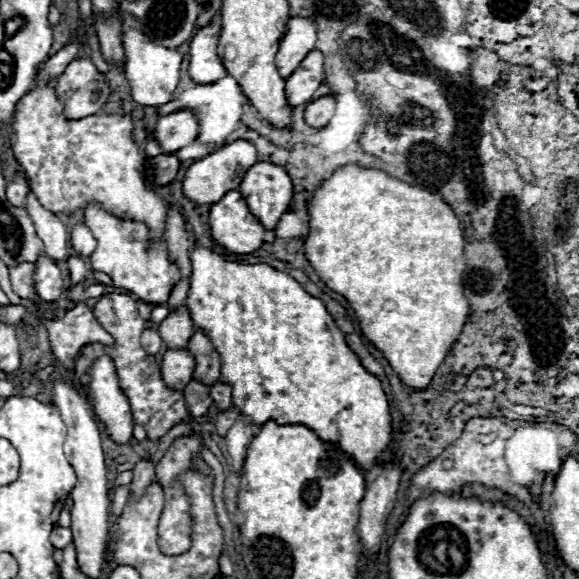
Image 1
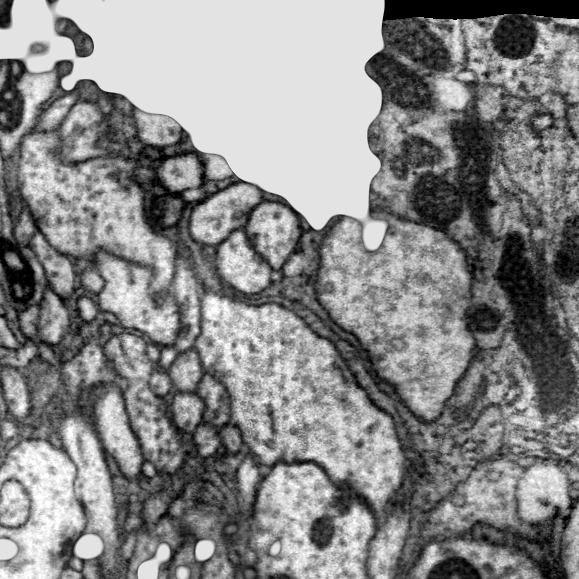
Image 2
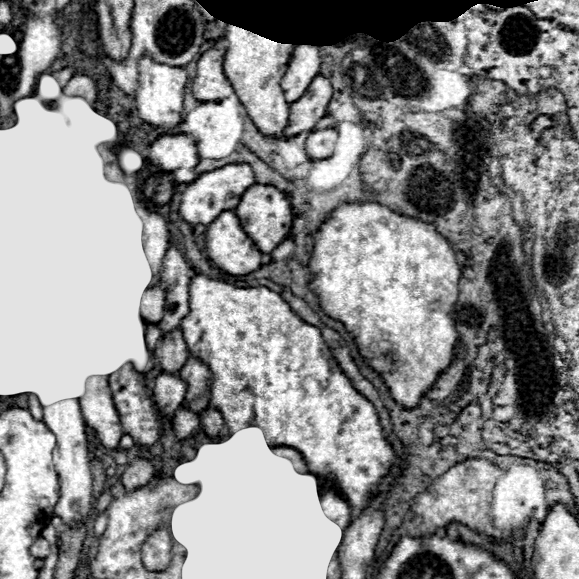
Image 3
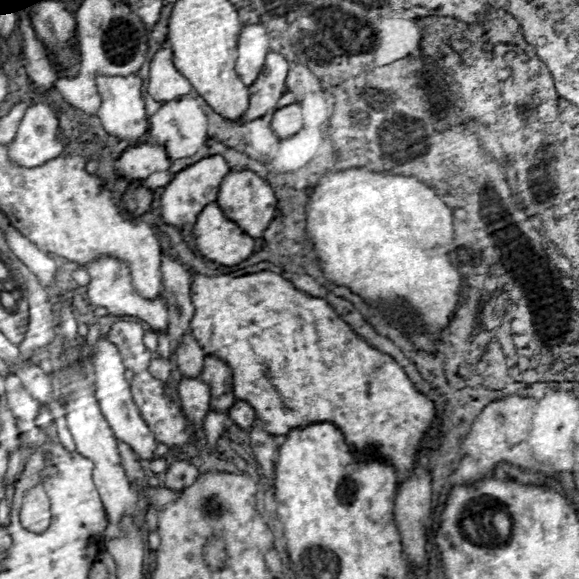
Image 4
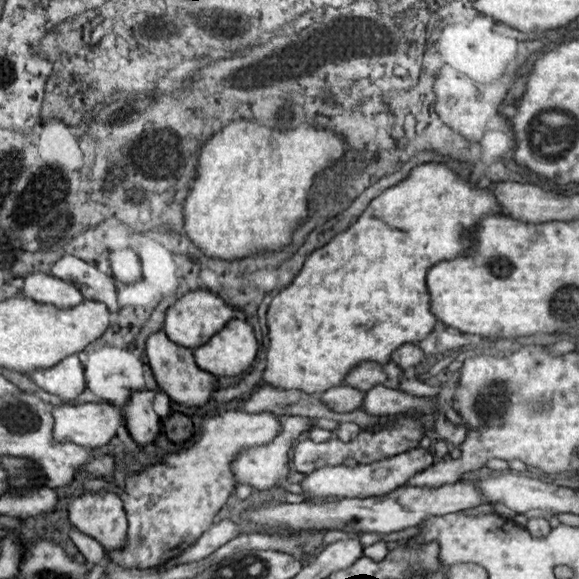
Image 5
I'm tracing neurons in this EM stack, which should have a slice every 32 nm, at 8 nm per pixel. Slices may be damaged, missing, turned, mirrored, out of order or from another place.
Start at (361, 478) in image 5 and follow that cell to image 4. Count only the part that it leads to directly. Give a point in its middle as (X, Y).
(114, 393)

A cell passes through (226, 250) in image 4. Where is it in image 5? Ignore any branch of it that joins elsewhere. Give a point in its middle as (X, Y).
(232, 351)

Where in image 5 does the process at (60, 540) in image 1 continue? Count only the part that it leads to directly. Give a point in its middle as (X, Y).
(541, 526)

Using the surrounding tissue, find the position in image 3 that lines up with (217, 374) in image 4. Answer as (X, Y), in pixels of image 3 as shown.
(196, 379)

